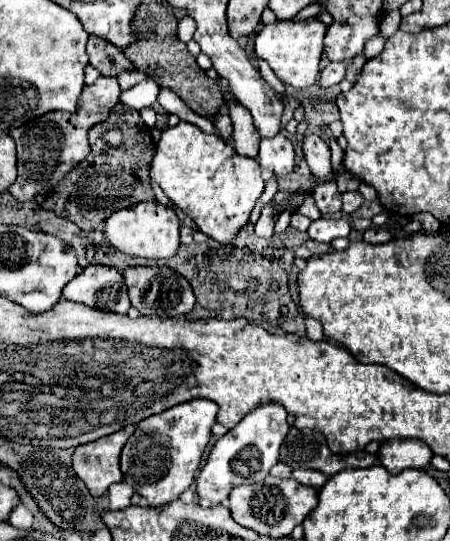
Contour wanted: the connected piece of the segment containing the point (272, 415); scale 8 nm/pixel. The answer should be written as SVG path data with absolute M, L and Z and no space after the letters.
M267 403L253 409L237 427L227 431L213 445L205 467L199 471L199 479L195 479L195 491L199 499L209 505L219 505L223 499L227 499L233 487L263 481L269 475L269 469L277 463L279 447L287 433L287 411L281 405Z

